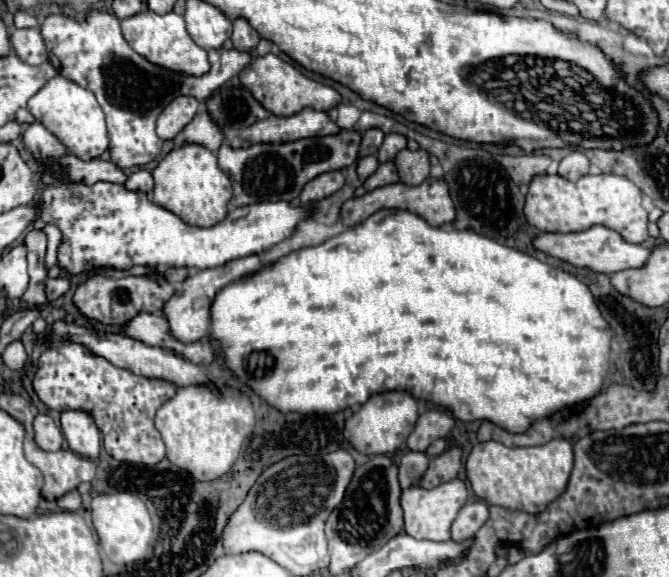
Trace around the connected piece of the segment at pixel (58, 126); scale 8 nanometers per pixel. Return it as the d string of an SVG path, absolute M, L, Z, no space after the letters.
M60 74L48 80L28 100L28 110L36 118L36 122L44 124L72 154L76 154L82 160L98 158L108 148L108 130L106 130L104 112L98 106L94 94L88 88L82 88L80 84Z

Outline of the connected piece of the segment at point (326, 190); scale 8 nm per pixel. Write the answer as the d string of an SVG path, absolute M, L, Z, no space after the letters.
M326 172L316 176L314 180L310 180L302 194L300 194L300 202L302 204L310 204L310 202L318 202L322 198L328 198L330 194L338 192L344 186L344 174L342 172Z

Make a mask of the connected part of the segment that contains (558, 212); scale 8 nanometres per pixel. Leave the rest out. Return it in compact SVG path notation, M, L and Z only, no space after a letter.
M544 174L534 176L528 184L526 204L524 204L524 216L530 226L536 226L540 232L584 232L590 226L602 224L610 230L620 232L620 236L632 244L640 244L648 240L648 212L642 208L642 192L632 184L628 178L616 176L616 174L600 174L600 176L582 176L576 182L566 180L560 174Z

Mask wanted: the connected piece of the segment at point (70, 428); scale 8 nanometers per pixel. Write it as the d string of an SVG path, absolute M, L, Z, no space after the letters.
M64 410L60 414L62 432L68 440L68 446L72 452L86 456L86 458L98 458L100 452L100 430L96 422L92 420L90 412L84 410Z

